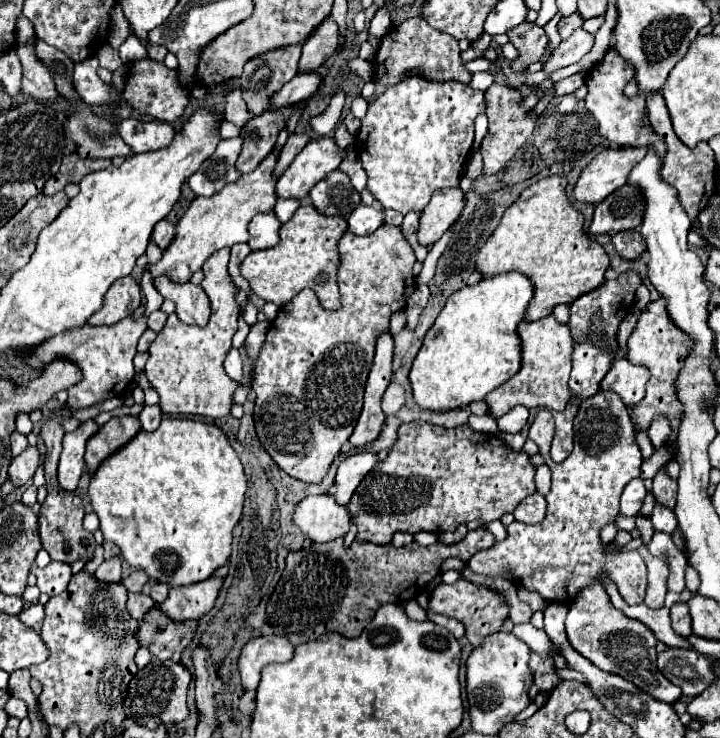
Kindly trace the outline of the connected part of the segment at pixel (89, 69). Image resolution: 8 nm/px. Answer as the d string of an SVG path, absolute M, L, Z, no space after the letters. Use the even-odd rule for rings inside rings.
M89 57L81 63L75 63L75 71L73 71L73 87L77 91L77 95L89 103L89 105L109 105L115 107L115 103L119 101L119 93L115 91L115 87L107 87L99 75L97 75L97 57Z

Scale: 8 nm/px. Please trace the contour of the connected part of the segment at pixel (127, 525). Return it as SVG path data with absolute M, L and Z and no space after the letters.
M163 419L159 429L151 433L139 431L127 445L101 461L91 477L89 499L93 513L101 521L105 541L115 543L131 567L143 569L155 581L177 587L203 581L227 563L245 489L243 465L227 437L215 425L193 419Z

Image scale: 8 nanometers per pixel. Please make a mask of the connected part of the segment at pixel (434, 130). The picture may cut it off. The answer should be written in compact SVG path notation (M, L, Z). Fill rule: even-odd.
M407 77L377 97L367 115L355 149L367 173L367 189L385 207L399 213L423 211L431 195L443 187L459 187L463 165L473 145L475 117L485 113L485 93L461 81L423 81Z

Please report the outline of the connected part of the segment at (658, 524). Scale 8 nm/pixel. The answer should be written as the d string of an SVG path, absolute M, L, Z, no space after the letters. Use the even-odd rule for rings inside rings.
M655 505L653 513L651 513L651 521L653 521L653 527L655 531L663 531L663 533L673 533L675 527L677 527L677 519L673 515L671 509L663 507L663 505Z

